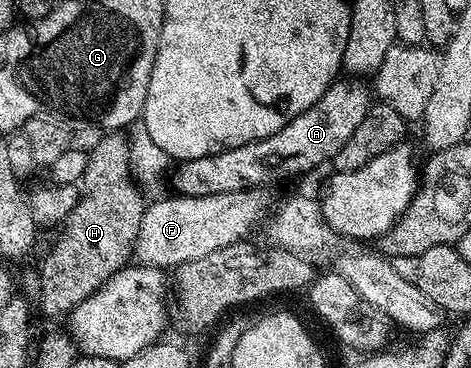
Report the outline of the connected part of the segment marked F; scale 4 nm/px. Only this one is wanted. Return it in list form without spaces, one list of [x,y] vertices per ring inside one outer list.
[[[267,188],[239,189],[222,195],[206,195],[205,197],[171,195],[172,197],[164,197],[161,201],[154,202],[153,205],[151,202],[145,208],[142,223],[138,227],[134,246],[135,260],[141,265],[153,265],[156,269],[172,271],[177,265],[194,259],[202,259],[202,255],[210,255],[222,247],[230,247],[243,242],[247,238],[244,236],[248,231],[254,228],[260,220],[260,224],[265,220],[266,214],[269,212],[268,193]]]

